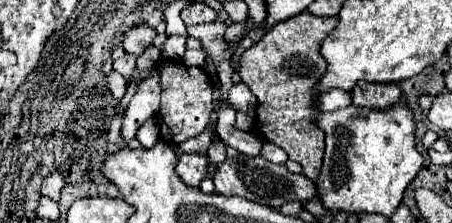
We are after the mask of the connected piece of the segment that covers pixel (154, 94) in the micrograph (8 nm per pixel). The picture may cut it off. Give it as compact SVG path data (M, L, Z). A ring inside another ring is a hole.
M158 67L154 69L152 77L140 83L138 91L130 99L124 121L122 121L122 139L134 139L138 127L150 119L156 117L160 107L160 83L158 83Z

